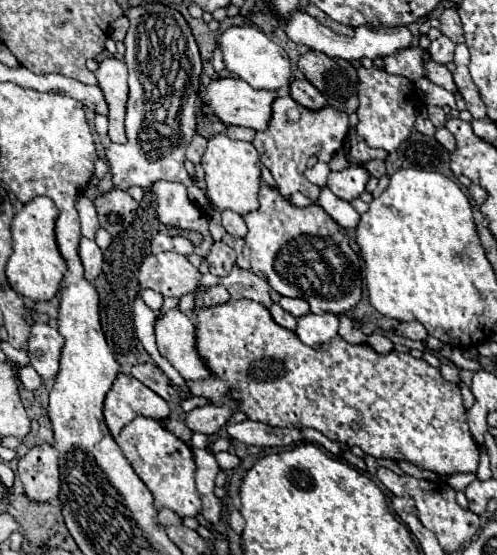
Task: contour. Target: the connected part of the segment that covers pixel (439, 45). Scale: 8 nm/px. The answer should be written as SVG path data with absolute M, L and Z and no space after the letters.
M439 36L429 46L429 54L431 54L433 62L443 64L443 66L447 66L447 64L453 62L453 50L455 50L455 44L447 36Z

